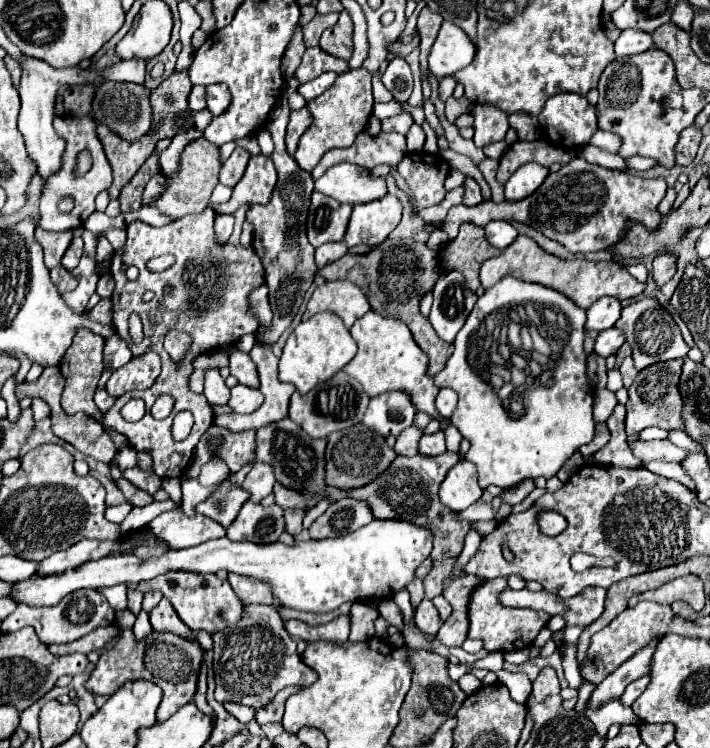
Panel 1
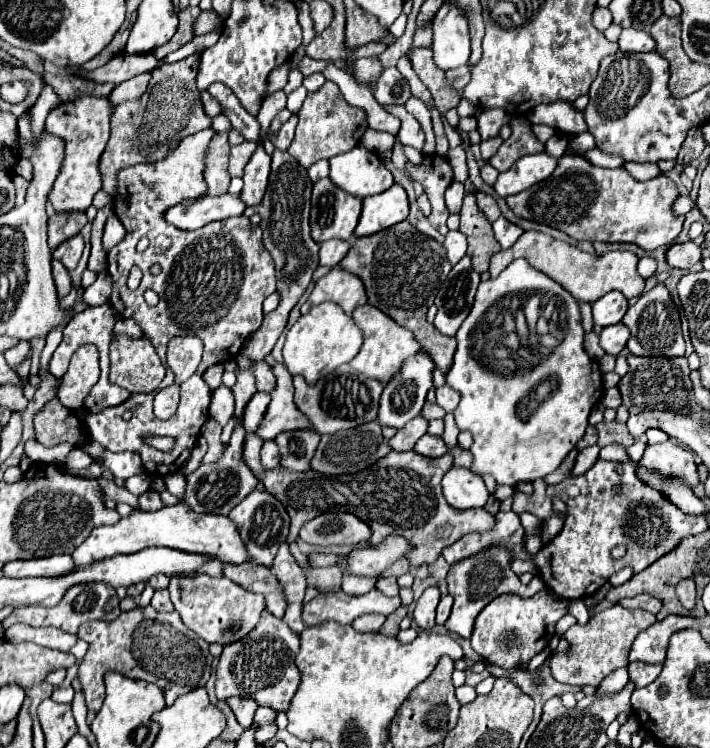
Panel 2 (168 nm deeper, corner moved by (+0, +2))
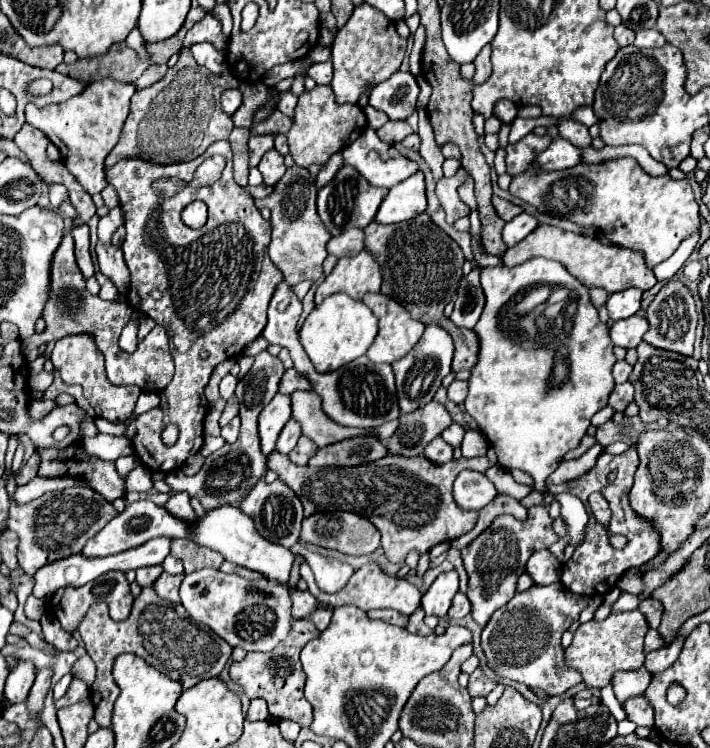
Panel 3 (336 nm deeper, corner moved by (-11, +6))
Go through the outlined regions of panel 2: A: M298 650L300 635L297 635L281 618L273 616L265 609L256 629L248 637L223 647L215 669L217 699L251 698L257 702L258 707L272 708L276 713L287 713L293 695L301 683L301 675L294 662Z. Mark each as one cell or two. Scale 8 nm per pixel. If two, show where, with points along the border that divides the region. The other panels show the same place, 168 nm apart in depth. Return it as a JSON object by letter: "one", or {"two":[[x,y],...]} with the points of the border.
{"A":"one"}

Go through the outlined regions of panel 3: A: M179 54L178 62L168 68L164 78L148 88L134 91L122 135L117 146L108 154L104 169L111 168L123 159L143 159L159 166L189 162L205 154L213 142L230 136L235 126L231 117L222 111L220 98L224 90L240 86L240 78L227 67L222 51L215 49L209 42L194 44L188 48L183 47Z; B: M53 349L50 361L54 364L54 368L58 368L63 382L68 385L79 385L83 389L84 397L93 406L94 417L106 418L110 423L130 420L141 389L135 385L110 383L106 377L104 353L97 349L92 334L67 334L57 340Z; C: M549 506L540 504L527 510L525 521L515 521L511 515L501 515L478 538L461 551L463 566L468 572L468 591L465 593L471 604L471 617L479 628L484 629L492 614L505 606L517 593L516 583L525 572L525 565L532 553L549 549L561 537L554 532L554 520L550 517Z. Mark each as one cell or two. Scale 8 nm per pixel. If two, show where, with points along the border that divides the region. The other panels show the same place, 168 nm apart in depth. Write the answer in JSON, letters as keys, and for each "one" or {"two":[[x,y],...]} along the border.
{"A":{"two":[[180,53],[187,50],[199,65],[203,65],[216,74],[227,68]]},"B":"one","C":"one"}

